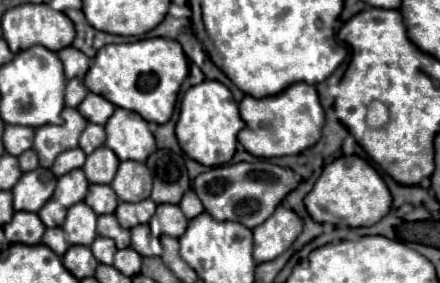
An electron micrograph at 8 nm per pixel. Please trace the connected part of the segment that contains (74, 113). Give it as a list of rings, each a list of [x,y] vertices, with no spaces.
[[[66,107],[62,111],[62,125],[44,125],[36,129],[36,137],[34,137],[34,147],[40,159],[40,167],[50,169],[54,159],[68,149],[78,147],[78,139],[80,133],[84,131],[84,117],[78,113],[78,109]]]

